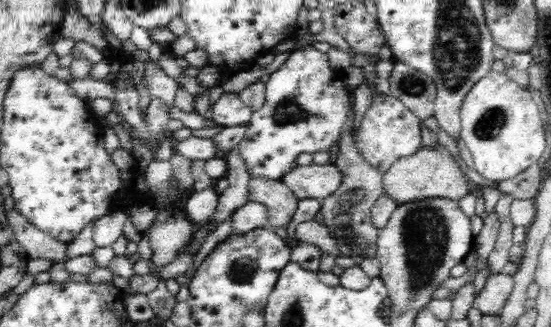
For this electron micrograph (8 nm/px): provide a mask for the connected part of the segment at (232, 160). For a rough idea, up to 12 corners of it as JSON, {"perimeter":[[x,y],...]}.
{"perimeter":[[236,145],[224,157],[229,184],[209,217],[214,228],[249,201],[245,160]]}

